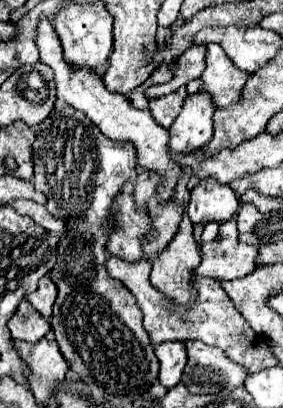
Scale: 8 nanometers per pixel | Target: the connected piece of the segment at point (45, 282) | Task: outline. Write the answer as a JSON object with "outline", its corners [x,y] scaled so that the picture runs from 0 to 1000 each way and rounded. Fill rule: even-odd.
{"outline":[[[148,679],[134,708],[127,708],[120,718],[106,718],[92,733],[99,733],[163,782],[177,782],[177,772],[184,772],[184,748],[191,748],[198,728],[205,728],[205,708],[198,708],[198,699],[184,694],[184,684],[177,684],[177,679]]]}

